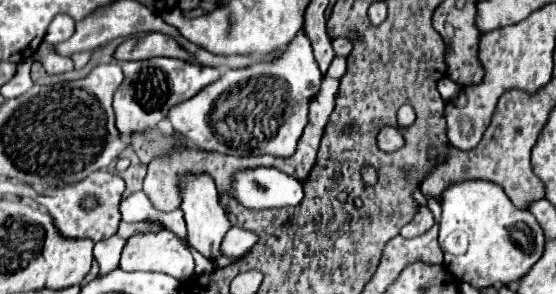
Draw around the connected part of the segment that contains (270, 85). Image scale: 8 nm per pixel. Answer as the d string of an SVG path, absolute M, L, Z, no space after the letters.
M302 28L276 60L258 62L248 68L226 70L218 82L208 84L196 96L172 108L168 112L168 120L176 132L184 134L198 148L210 152L222 152L234 156L248 156L248 154L288 156L292 154L292 150L296 150L296 142L308 122L308 102L312 94L316 94L320 80L322 80L322 72L316 66L310 40Z

